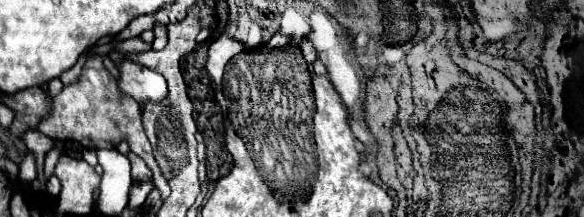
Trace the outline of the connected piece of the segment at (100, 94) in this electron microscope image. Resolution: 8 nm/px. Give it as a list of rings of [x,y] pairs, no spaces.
[[[93,59],[89,63],[95,65],[95,83],[87,77],[87,67],[85,67],[79,83],[63,87],[63,91],[53,97],[53,113],[39,125],[39,131],[49,135],[51,139],[81,141],[81,145],[93,145],[93,149],[113,149],[121,141],[129,141],[131,151],[137,153],[153,171],[155,187],[161,191],[161,199],[165,201],[169,197],[169,185],[153,157],[153,149],[141,125],[139,103],[133,97],[125,97],[119,91],[115,77],[111,77],[111,73],[103,67],[103,63],[95,63]]]

